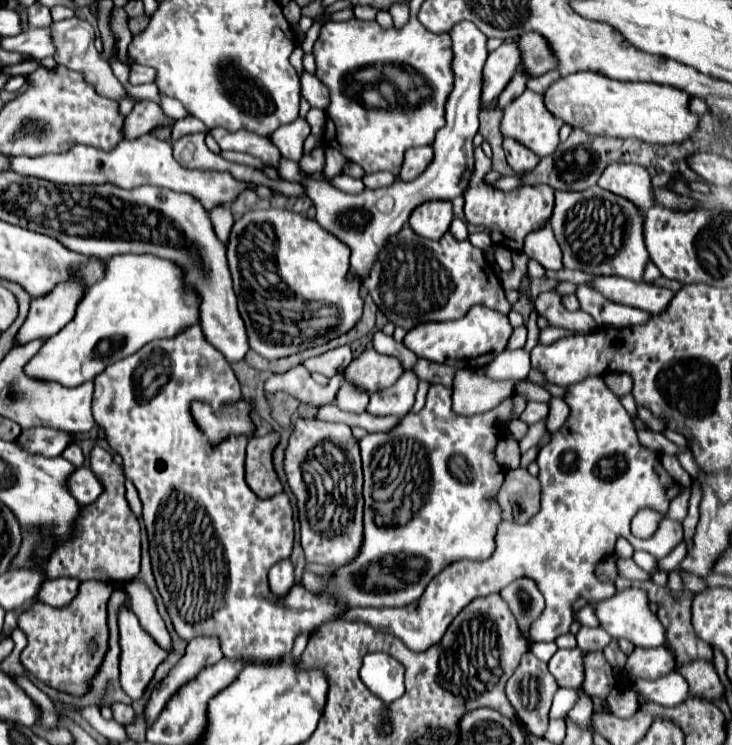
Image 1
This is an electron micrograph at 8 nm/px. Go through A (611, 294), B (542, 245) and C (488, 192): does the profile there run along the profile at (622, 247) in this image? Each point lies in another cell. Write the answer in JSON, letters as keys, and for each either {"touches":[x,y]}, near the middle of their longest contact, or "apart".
{"A":{"touches":[618,275]},"B":{"touches":[558,244]},"C":{"touches":[553,205]}}

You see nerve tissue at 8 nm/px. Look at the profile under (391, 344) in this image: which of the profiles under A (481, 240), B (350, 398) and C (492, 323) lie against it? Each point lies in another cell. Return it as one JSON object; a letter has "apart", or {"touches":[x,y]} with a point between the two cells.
{"A":"apart","B":"apart","C":{"touches":[412,352]}}

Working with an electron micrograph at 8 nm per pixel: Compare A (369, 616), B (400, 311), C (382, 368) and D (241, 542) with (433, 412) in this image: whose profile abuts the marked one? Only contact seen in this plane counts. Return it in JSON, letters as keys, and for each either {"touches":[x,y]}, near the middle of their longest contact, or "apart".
{"A":{"touches":[432,578]},"B":"apart","C":"apart","D":{"touches":[330,599]}}

